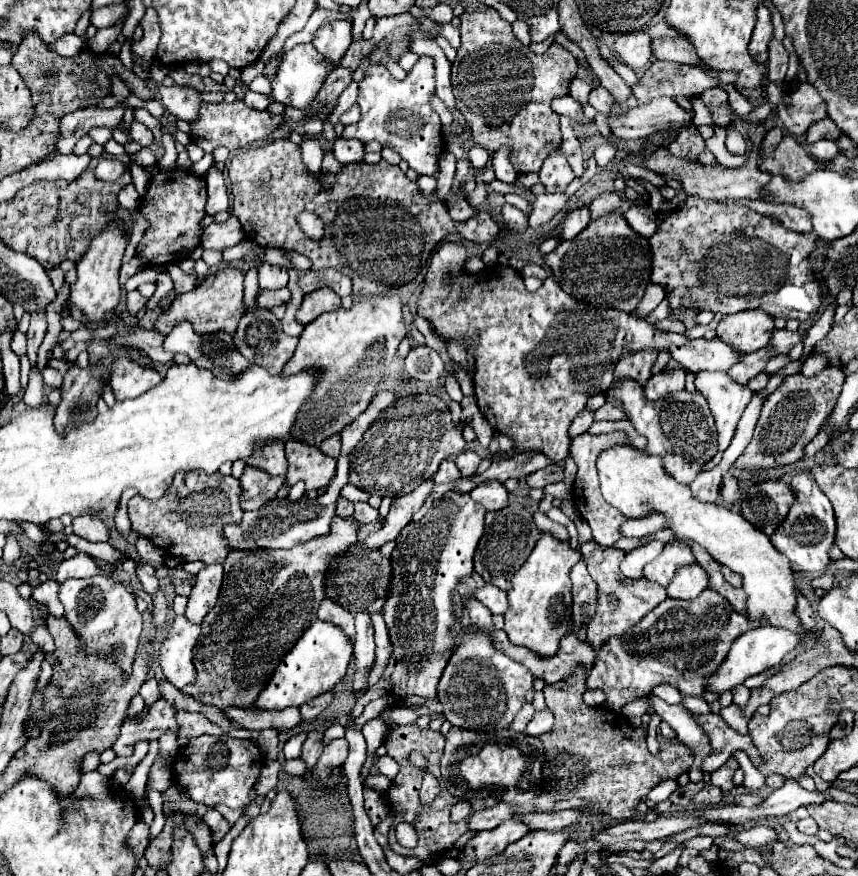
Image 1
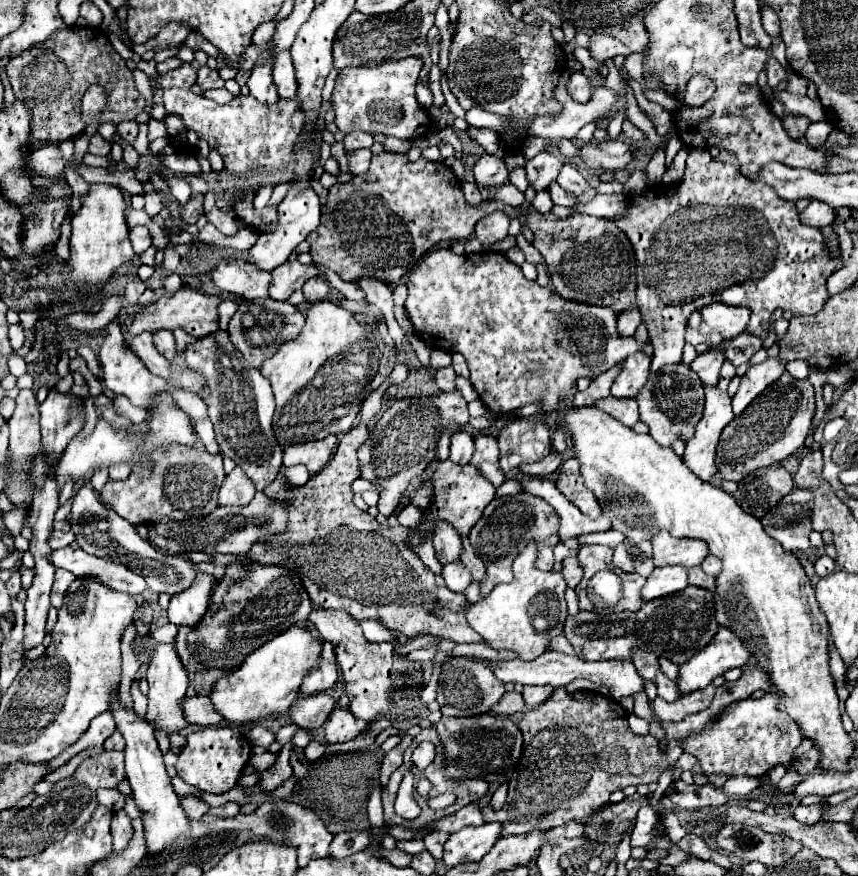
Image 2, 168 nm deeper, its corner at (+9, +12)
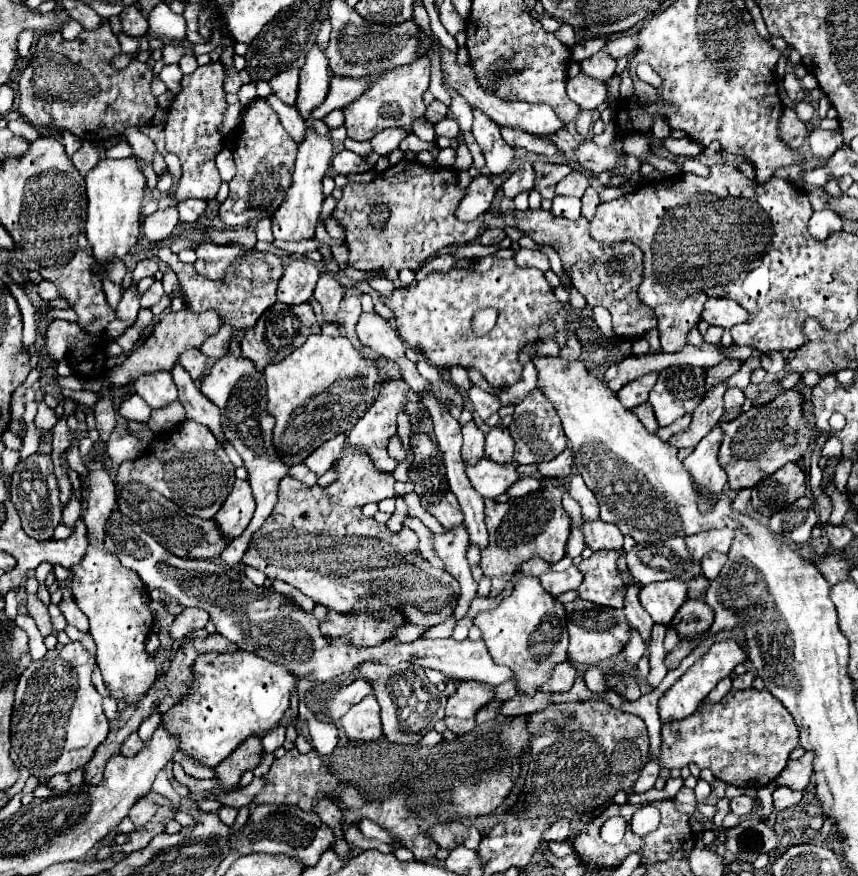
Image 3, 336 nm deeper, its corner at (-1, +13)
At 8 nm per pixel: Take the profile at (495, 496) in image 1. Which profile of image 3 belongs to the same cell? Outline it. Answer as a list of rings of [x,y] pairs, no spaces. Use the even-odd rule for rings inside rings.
[[[494,427],[486,435],[486,459],[496,463],[512,463],[514,457],[514,439],[506,427]]]

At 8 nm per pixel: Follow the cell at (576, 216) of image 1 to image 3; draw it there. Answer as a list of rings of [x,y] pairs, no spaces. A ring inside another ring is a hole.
[[[574,169],[570,175],[566,175],[566,177],[556,185],[556,193],[558,193],[558,195],[570,195],[570,197],[582,197],[588,185],[590,185],[590,183],[588,183],[588,177],[586,177],[582,171]]]

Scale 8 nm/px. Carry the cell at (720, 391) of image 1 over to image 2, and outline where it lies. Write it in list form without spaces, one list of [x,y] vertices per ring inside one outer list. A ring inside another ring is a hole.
[[[706,388],[706,406],[702,420],[694,426],[694,436],[686,442],[684,464],[702,480],[710,480],[716,474],[716,444],[720,432],[734,418],[732,400],[718,388]]]

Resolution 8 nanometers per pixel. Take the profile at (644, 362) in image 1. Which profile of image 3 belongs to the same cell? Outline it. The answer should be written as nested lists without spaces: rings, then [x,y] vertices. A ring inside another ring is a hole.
[[[648,373],[640,379],[634,379],[630,381],[628,385],[624,385],[616,395],[618,399],[622,401],[622,405],[626,405],[628,409],[636,407],[636,405],[642,405],[648,401],[648,391],[652,389],[652,385],[656,383],[656,377],[658,373]]]

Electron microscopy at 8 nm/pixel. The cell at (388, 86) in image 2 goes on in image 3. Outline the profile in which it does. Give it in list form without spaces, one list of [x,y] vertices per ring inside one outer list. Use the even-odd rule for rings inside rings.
[[[420,57],[410,65],[402,65],[398,69],[380,73],[374,81],[368,83],[368,89],[358,99],[354,99],[350,105],[342,109],[348,137],[356,141],[368,141],[378,131],[388,127],[400,127],[400,129],[406,129],[406,133],[412,133],[412,123],[416,119],[424,119],[424,113],[426,113],[422,93],[428,89],[428,81],[430,81],[428,57]]]

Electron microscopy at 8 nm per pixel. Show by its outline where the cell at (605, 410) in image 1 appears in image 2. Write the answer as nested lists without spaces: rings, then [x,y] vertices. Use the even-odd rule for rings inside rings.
[[[608,396],[608,398],[600,400],[600,402],[596,402],[594,406],[600,408],[600,410],[604,410],[604,412],[608,412],[612,418],[620,420],[624,426],[634,426],[640,420],[638,404],[636,404],[634,398],[622,398],[622,400],[618,400],[618,398]]]

